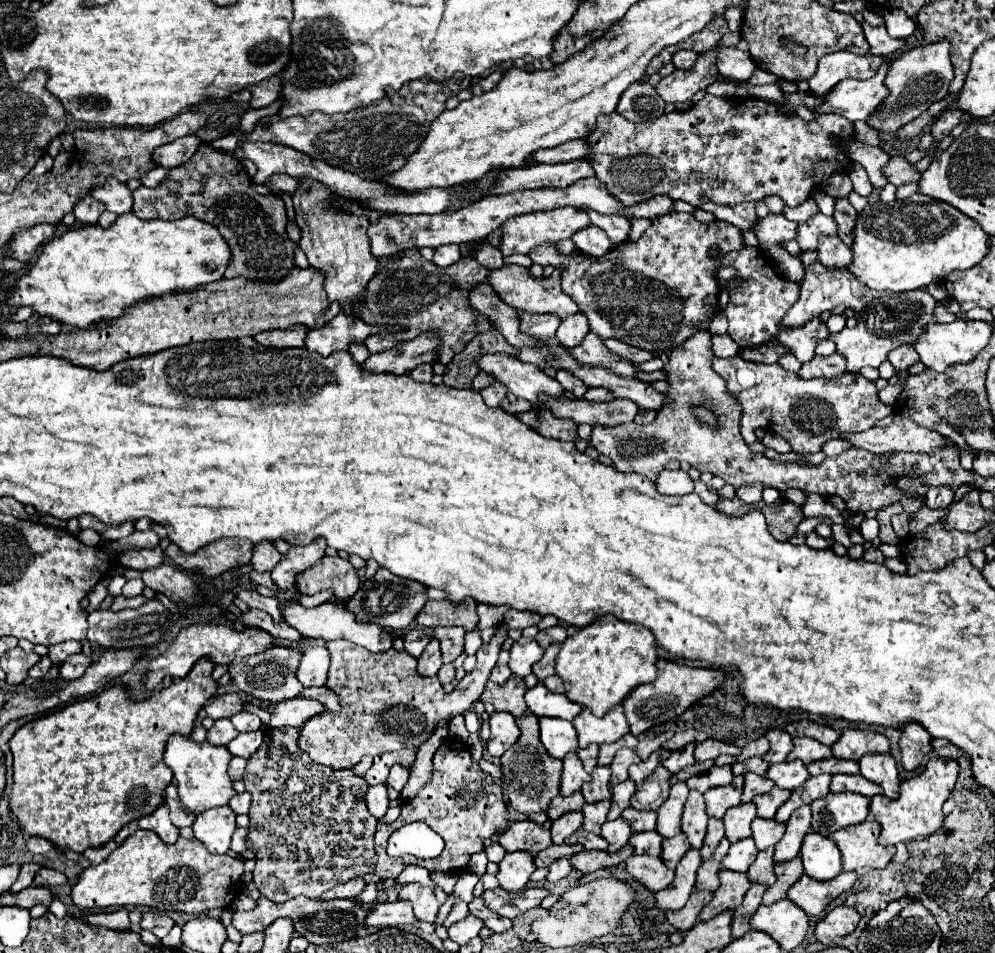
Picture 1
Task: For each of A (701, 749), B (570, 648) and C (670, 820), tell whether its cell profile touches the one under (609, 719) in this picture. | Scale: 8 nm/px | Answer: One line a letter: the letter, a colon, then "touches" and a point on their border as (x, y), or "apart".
A: apart
B: touches (597, 715)
C: apart

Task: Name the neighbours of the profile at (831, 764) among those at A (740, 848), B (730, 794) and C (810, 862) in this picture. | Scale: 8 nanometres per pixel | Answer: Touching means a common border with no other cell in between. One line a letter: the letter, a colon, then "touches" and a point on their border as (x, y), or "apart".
A: apart
B: apart
C: apart

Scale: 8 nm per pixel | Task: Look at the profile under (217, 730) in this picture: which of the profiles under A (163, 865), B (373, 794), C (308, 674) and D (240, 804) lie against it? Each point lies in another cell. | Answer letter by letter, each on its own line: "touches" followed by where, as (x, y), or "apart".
A: apart
B: apart
C: apart
D: apart

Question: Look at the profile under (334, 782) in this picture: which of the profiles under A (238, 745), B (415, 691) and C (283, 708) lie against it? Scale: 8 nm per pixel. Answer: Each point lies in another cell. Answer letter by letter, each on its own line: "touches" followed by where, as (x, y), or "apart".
A: touches (260, 744)
B: touches (313, 759)
C: touches (282, 727)

